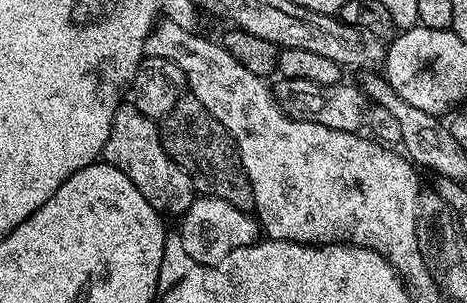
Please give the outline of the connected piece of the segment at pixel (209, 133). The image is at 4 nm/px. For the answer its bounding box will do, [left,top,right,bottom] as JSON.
[159,93,254,210]

